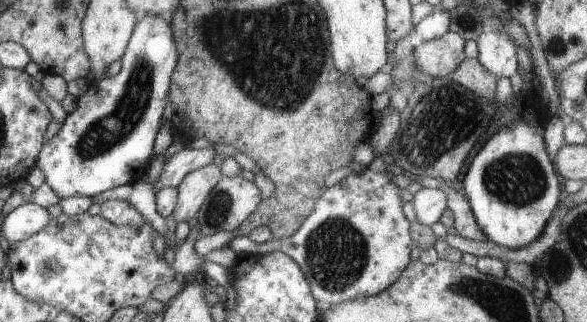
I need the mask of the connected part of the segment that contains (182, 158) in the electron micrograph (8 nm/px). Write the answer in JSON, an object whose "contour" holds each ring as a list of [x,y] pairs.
{"contour":[[[212,143],[203,149],[191,149],[187,144],[172,156],[168,156],[164,160],[158,181],[152,185],[154,193],[167,186],[177,188],[188,173],[211,162],[215,153]]]}

